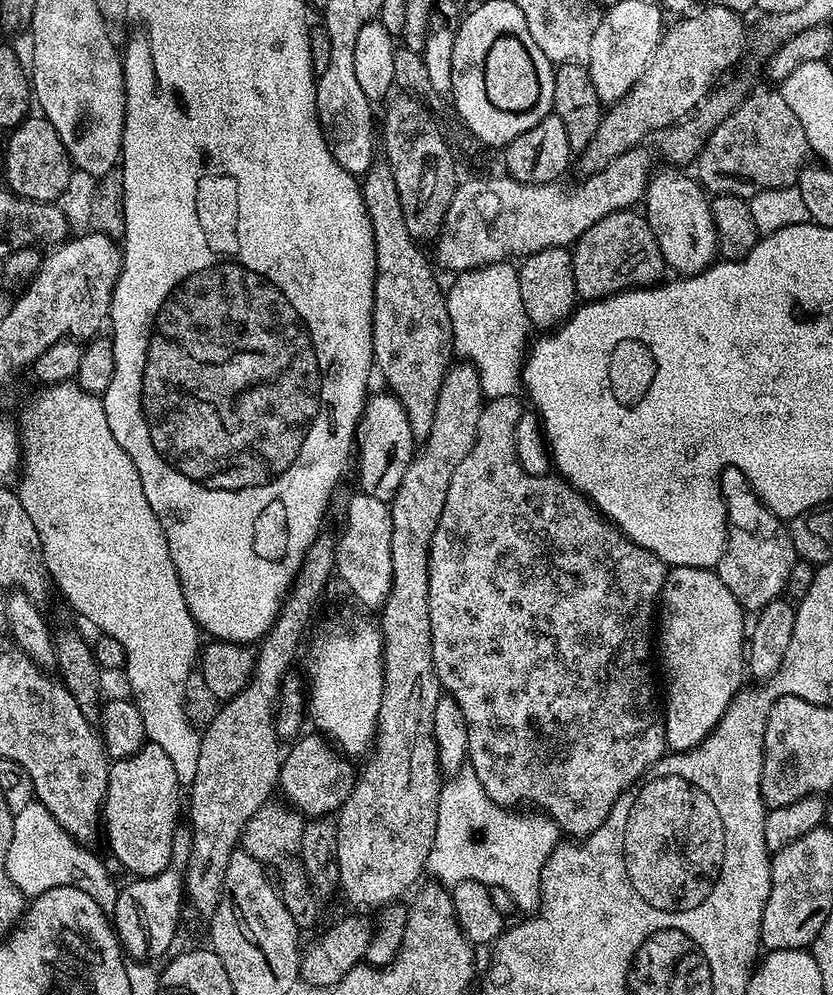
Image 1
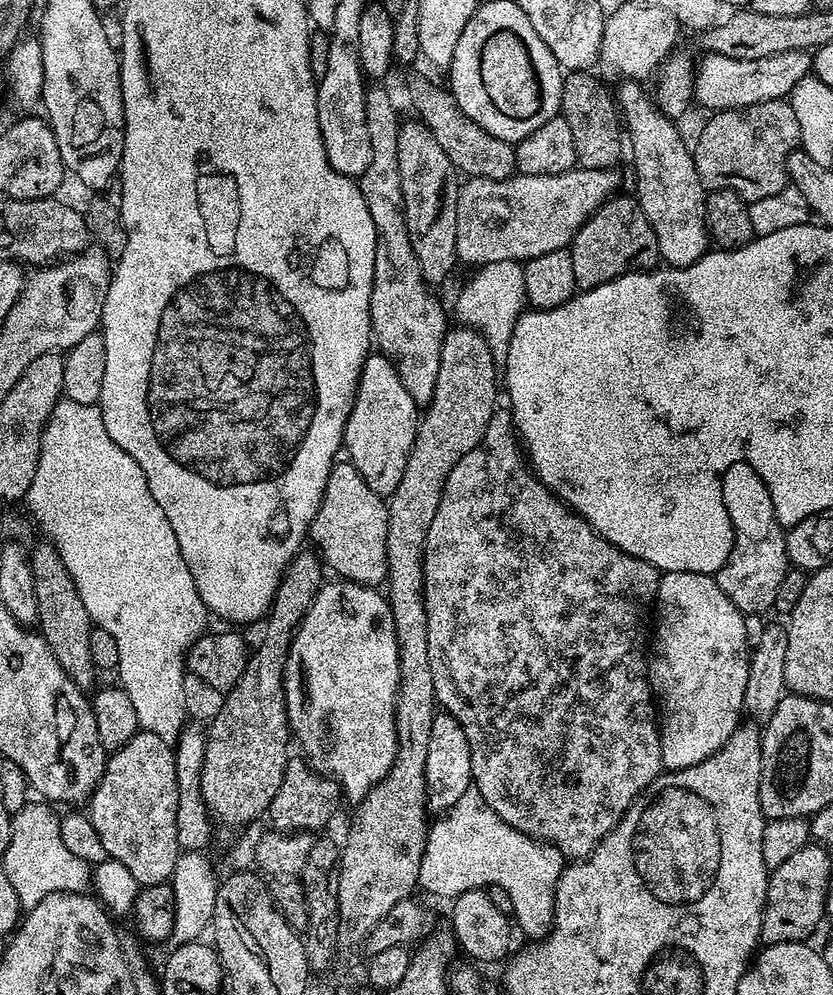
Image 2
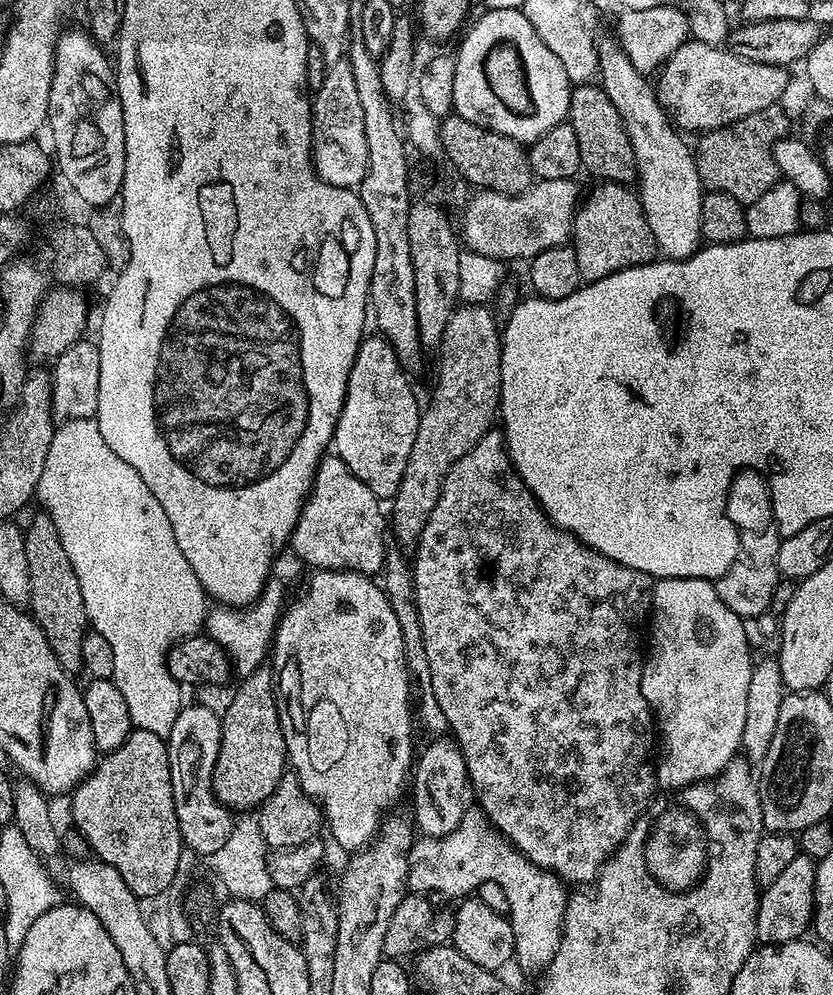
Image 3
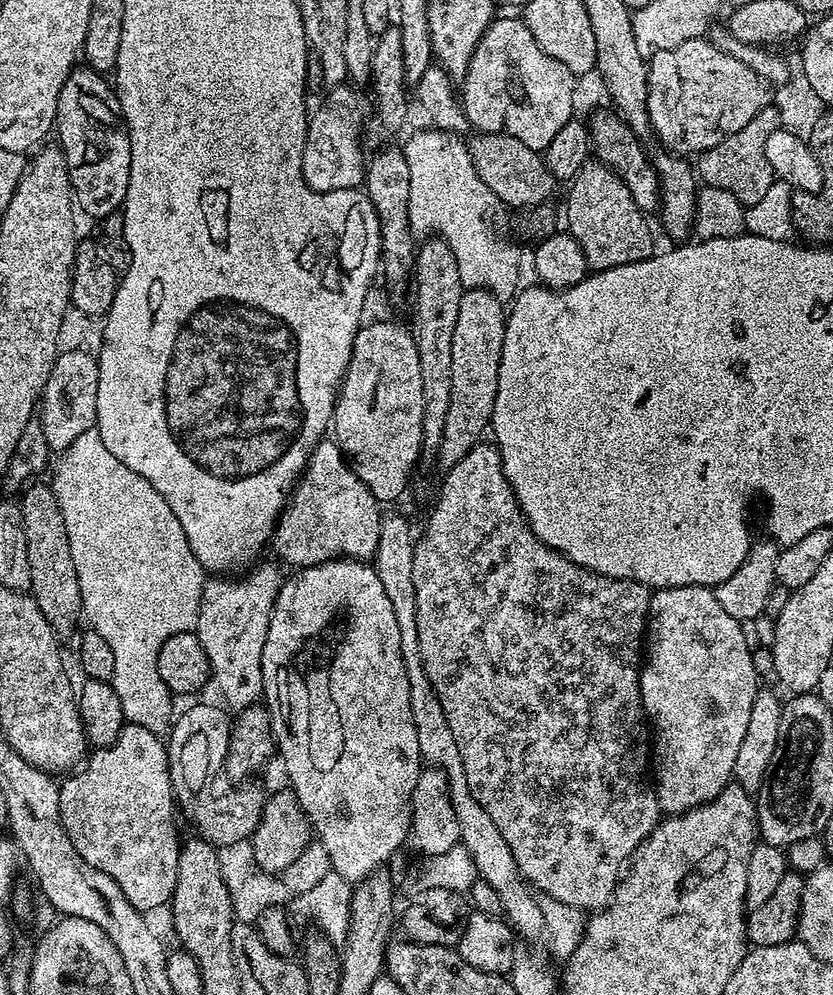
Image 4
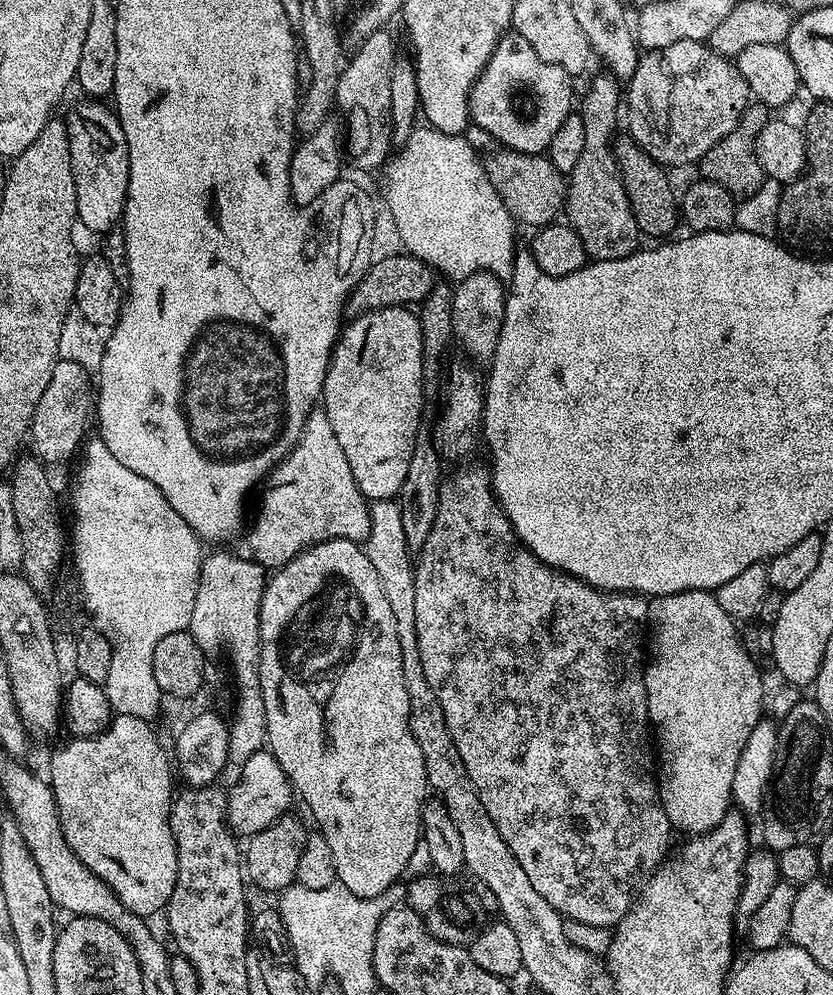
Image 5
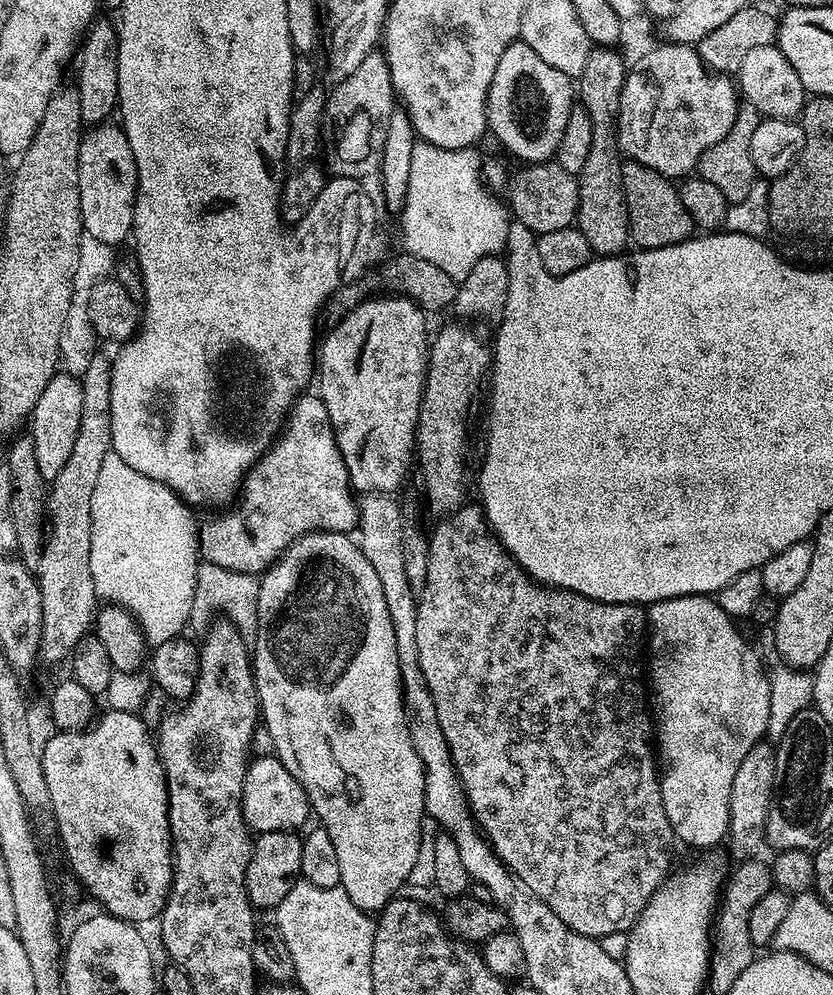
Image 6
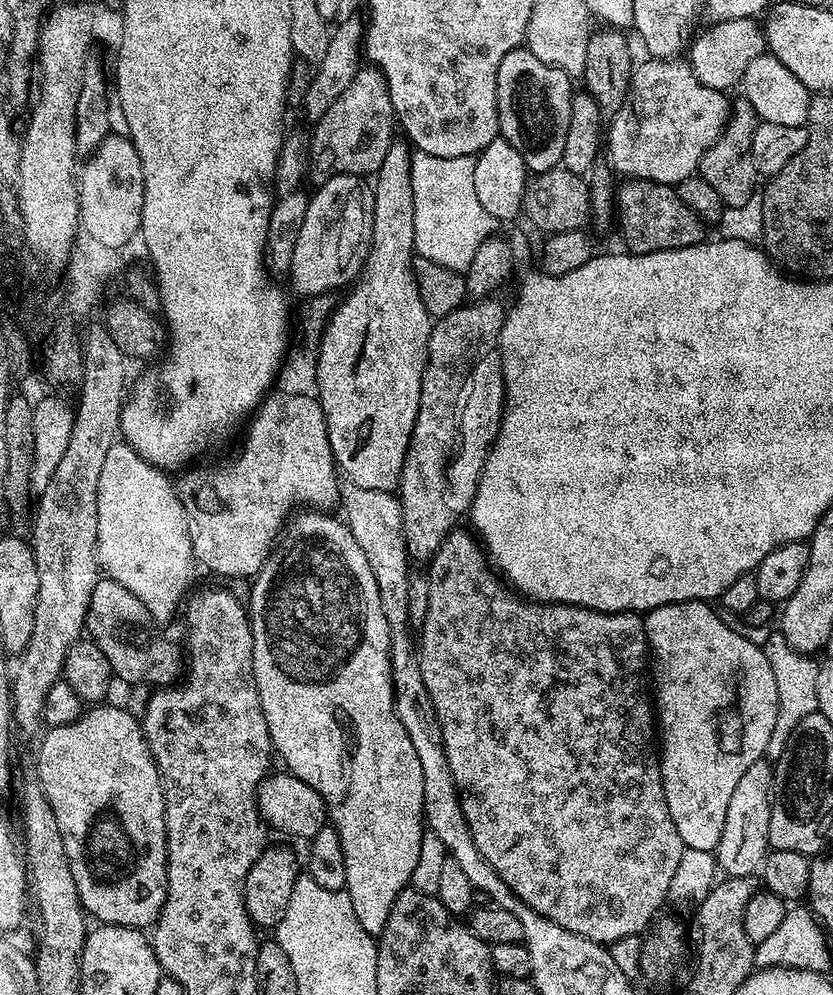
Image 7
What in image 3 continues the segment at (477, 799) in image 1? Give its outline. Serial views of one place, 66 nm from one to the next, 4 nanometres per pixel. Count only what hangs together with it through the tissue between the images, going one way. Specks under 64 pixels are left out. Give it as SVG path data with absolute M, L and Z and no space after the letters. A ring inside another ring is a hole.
M468 810L461 820L461 824L454 829L450 834L436 839L420 838L412 845L412 853L408 856L408 888L416 894L433 894L437 892L440 896L456 896L455 898L468 898L475 893L478 886L482 886L482 882L498 882L498 886L502 886L502 891L506 893L506 899L510 901L510 910L508 911L508 921L512 924L514 930L514 938L516 939L516 954L514 957L515 963L520 963L520 968L524 972L536 972L535 974L543 973L549 962L554 958L554 954L560 945L560 939L564 933L564 915L566 914L566 906L570 895L569 889L566 887L560 877L555 876L552 872L547 872L544 868L539 868L534 862L530 862L525 856L517 850L512 844L509 844L495 828L492 827L487 816L480 810Z

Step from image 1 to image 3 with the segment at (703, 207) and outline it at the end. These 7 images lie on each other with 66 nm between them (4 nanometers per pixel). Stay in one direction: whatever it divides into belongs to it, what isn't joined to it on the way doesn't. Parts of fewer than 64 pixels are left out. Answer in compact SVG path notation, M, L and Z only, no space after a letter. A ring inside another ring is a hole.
M612 34L601 35L596 49L600 59L599 83L606 98L614 102L614 110L622 114L622 126L626 126L630 146L634 146L640 184L638 195L659 255L670 260L685 260L702 247L700 231L705 189L700 183L693 149L683 140L669 112L660 104L653 81L630 62L619 39Z

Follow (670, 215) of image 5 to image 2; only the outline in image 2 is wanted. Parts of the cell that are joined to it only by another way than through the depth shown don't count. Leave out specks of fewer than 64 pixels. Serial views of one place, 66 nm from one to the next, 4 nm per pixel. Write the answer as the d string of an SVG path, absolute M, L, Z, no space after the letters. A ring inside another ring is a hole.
M591 71L568 72L562 86L559 115L566 118L570 131L574 134L576 163L581 168L598 170L616 168L620 160L620 140L622 144L622 117L613 93Z

